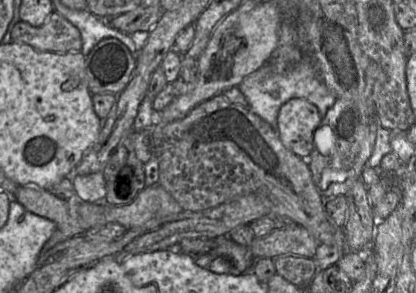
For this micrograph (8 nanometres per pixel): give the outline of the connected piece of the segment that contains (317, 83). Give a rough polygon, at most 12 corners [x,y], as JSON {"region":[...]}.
{"region":[[303,55],[287,74],[265,63],[238,85],[277,132],[283,103],[302,98],[323,117],[336,94]]}

